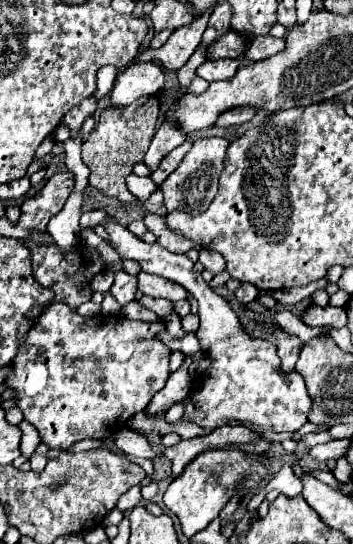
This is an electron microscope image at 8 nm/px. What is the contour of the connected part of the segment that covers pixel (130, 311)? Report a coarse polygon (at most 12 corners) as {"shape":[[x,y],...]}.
{"shape":[[140,302],[124,304],[120,314],[130,320],[158,320]]}

